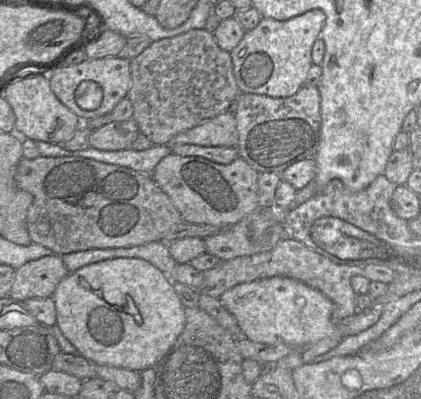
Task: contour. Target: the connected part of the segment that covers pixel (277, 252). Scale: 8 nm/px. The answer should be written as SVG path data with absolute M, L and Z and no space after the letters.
M285 239L280 240L269 251L221 261L216 267L203 272L203 282L196 290L199 294L218 299L224 292L239 284L271 277L292 278L318 290L334 303L335 310L332 317L333 322L336 323L357 312L357 296L351 285L351 279L354 276L363 276L370 281L379 281L387 285L398 278L398 274L386 265L351 266L336 264L295 239Z

